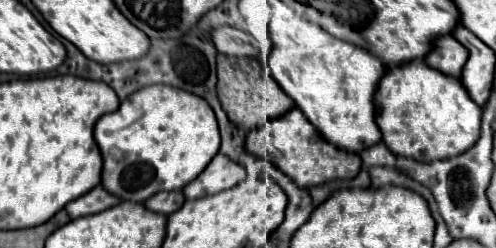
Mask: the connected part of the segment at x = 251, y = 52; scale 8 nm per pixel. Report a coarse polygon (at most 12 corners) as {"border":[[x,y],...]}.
{"border":[[230,25],[212,31],[224,55],[254,57],[254,37]]}

